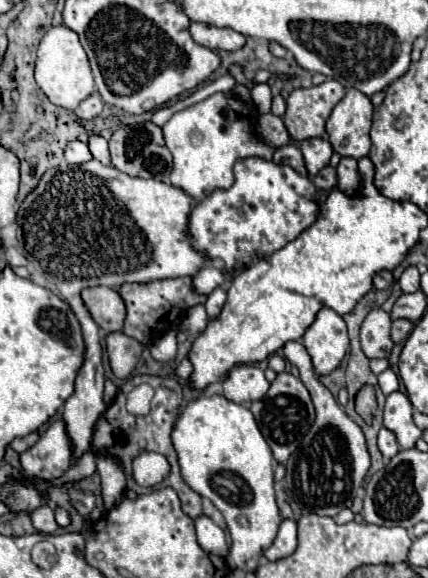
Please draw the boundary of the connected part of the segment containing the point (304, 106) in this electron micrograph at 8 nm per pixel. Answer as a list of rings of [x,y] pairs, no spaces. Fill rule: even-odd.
[[[335,80],[311,88],[297,88],[287,98],[287,112],[283,122],[293,140],[323,138],[327,140],[325,120],[333,106],[345,96],[345,88]]]

